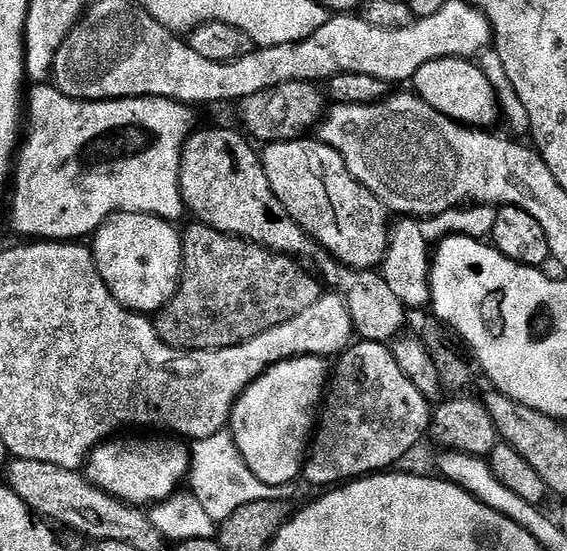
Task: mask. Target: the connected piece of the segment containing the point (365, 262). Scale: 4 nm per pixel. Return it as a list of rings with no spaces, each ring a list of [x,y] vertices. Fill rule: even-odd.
[[[313,137],[293,138],[290,142],[272,142],[260,150],[262,167],[276,192],[276,200],[284,204],[288,216],[310,235],[337,262],[357,270],[381,267],[386,254],[388,211],[378,197],[348,172],[340,152]]]

